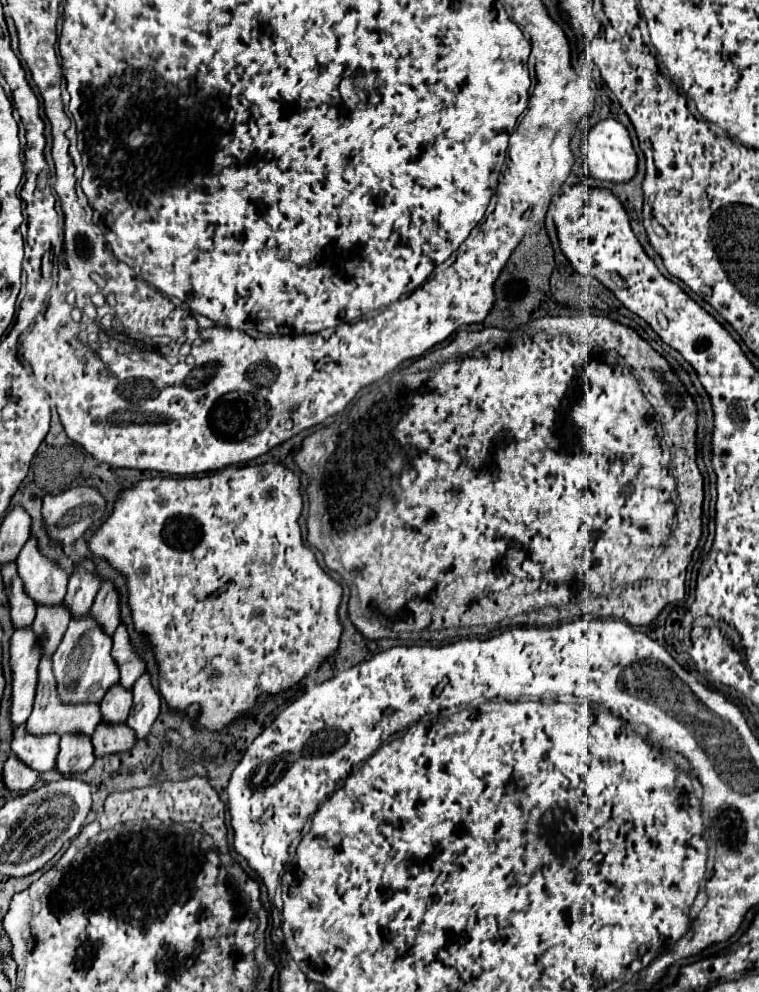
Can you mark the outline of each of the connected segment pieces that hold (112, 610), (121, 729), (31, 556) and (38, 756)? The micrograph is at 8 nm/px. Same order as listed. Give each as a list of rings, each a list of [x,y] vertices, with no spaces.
[[[105,580],[101,590],[97,592],[97,598],[93,602],[93,616],[101,626],[105,626],[105,632],[113,634],[113,630],[121,624],[119,620],[119,590],[111,580]]]
[[[101,720],[93,732],[93,746],[95,756],[101,754],[113,754],[113,752],[125,752],[135,742],[133,728],[127,726],[127,722],[105,722]]]
[[[29,536],[25,546],[17,556],[17,568],[25,582],[29,594],[33,594],[37,604],[57,604],[65,598],[67,572],[59,562],[41,554],[39,540]]]
[[[21,724],[15,730],[11,750],[27,766],[33,766],[33,770],[47,772],[47,770],[55,768],[57,754],[59,754],[59,738],[55,732],[43,734],[43,736],[29,734],[27,726]]]

